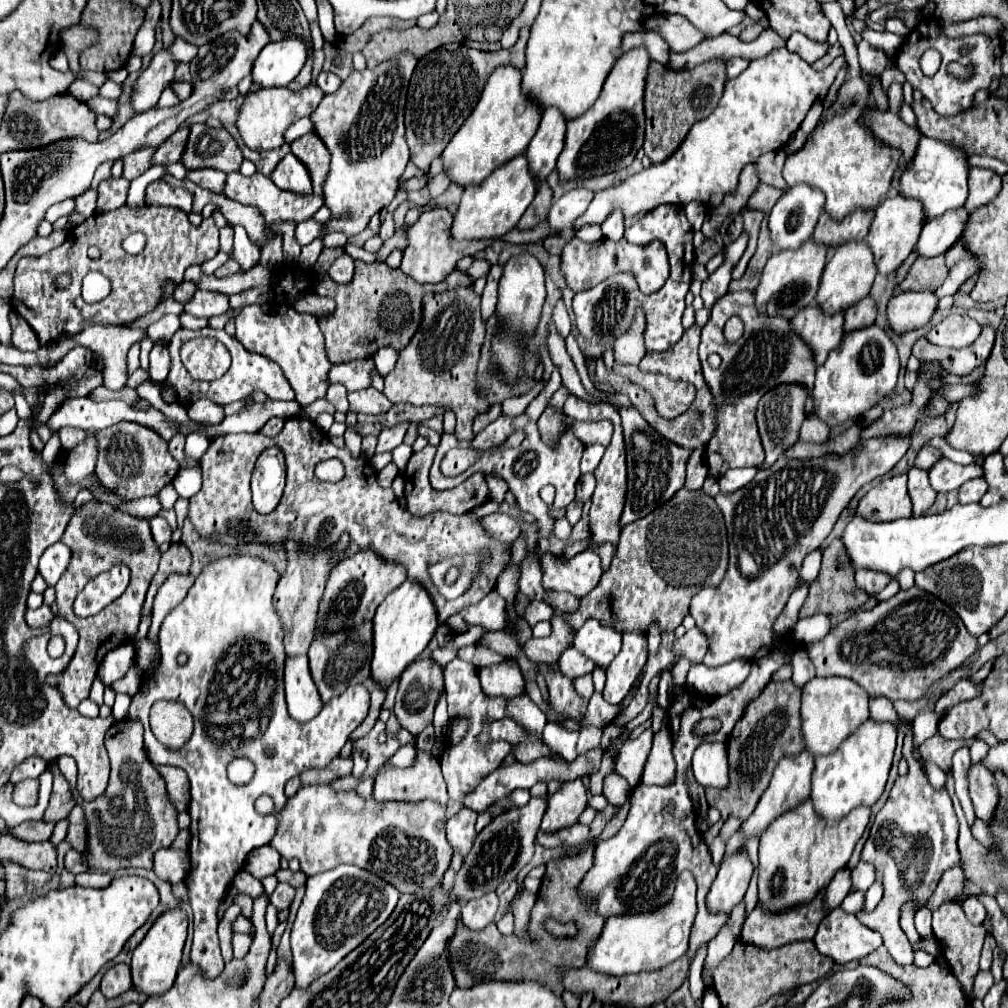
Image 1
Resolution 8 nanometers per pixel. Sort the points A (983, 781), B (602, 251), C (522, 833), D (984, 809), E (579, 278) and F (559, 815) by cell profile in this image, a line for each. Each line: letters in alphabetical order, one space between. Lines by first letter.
A D
B E
C
F

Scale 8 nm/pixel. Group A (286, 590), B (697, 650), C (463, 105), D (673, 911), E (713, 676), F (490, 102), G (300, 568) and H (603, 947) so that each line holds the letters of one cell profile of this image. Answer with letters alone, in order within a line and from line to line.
A G
B
C
D H
E
F

